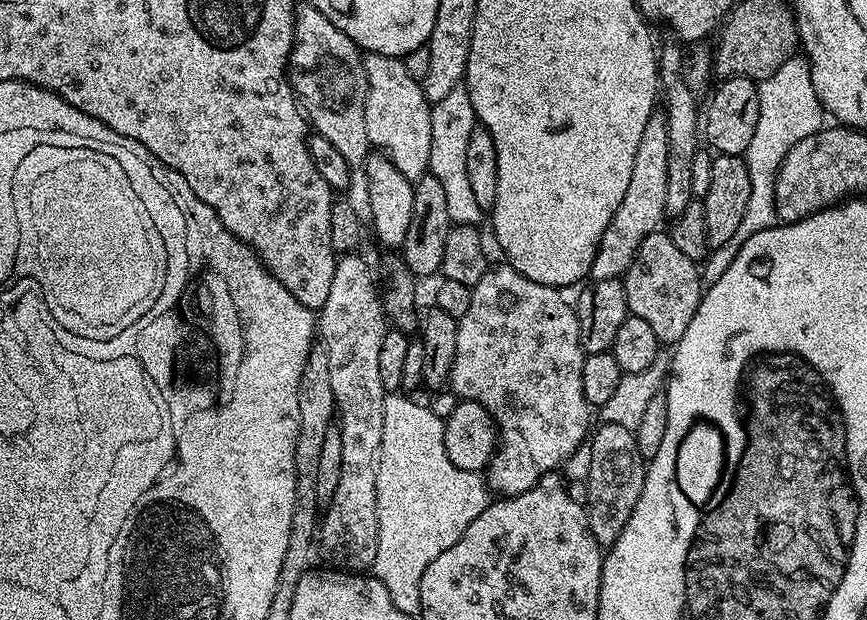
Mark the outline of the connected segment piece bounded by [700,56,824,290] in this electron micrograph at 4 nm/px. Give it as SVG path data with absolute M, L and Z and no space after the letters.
M795 56L788 59L770 78L759 83L758 90L758 125L753 141L747 146L744 155L750 173L750 199L746 204L745 217L742 218L737 230L734 230L733 237L722 246L712 248L705 257L700 274L700 287L704 290L722 278L745 242L754 234L775 225L777 219L773 186L776 183L776 172L790 147L797 145L803 138L815 136L824 124L824 111L814 90L812 75L805 57Z

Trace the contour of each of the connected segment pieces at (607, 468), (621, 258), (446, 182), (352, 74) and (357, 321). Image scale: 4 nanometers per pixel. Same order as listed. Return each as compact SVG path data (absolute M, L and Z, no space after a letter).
M621 424L599 425L600 429L593 431L590 443L590 474L586 481L588 500L586 511L590 530L601 546L610 546L622 534L638 498L642 494L646 461L636 450L635 431Z
M653 114L646 122L646 130L642 130L642 142L638 142L638 154L634 154L634 170L630 170L630 186L626 186L626 194L622 194L622 202L610 226L606 226L598 242L598 250L594 254L590 273L592 280L621 279L627 272L630 262L634 262L638 246L642 246L645 238L661 227L660 220L665 219L669 162L668 126L663 115Z
M467 87L455 88L450 94L446 94L445 98L438 100L432 108L429 173L438 178L438 182L445 190L446 204L455 225L477 225L481 216L484 216L484 210L474 201L474 193L471 191L466 173L467 143L470 142L471 131L477 127L476 111Z
M304 2L296 9L296 40L288 56L286 71L288 83L292 85L309 125L319 136L334 142L353 169L346 199L360 221L371 221L370 190L363 170L364 162L370 155L370 145L366 134L368 83L361 49L346 34L342 34L330 18L323 16L311 3Z
M358 252L341 255L334 270L330 293L317 317L318 336L327 354L330 386L336 402L336 422L342 434L342 471L334 498L326 506L327 514L320 522L318 545L321 556L331 567L340 570L363 571L376 560L380 543L379 512L377 510L377 474L380 469L383 419L386 393L379 377L379 349L385 338L386 314L374 288L372 272Z

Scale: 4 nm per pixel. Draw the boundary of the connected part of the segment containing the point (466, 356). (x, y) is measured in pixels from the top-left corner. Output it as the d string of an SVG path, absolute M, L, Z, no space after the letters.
M500 262L500 265L489 267L480 281L471 287L472 297L470 298L470 310L466 310L466 314L456 325L458 330L458 346L454 354L454 362L452 368L448 372L448 384L457 392L460 400L473 400L478 402L489 414L496 424L498 433L498 443L496 452L492 456L492 461L486 469L486 483L493 493L499 494L501 497L517 496L526 490L530 490L536 484L540 483L543 476L555 473L557 469L563 465L564 461L576 453L576 449L585 443L586 437L589 435L588 428L588 412L590 406L586 402L586 394L582 394L582 366L584 365L585 351L580 341L580 327L578 326L578 318L573 301L567 300L561 289L552 288L548 284L542 282L534 282L530 278L526 278L522 274L518 274L518 270L514 270L511 264Z

